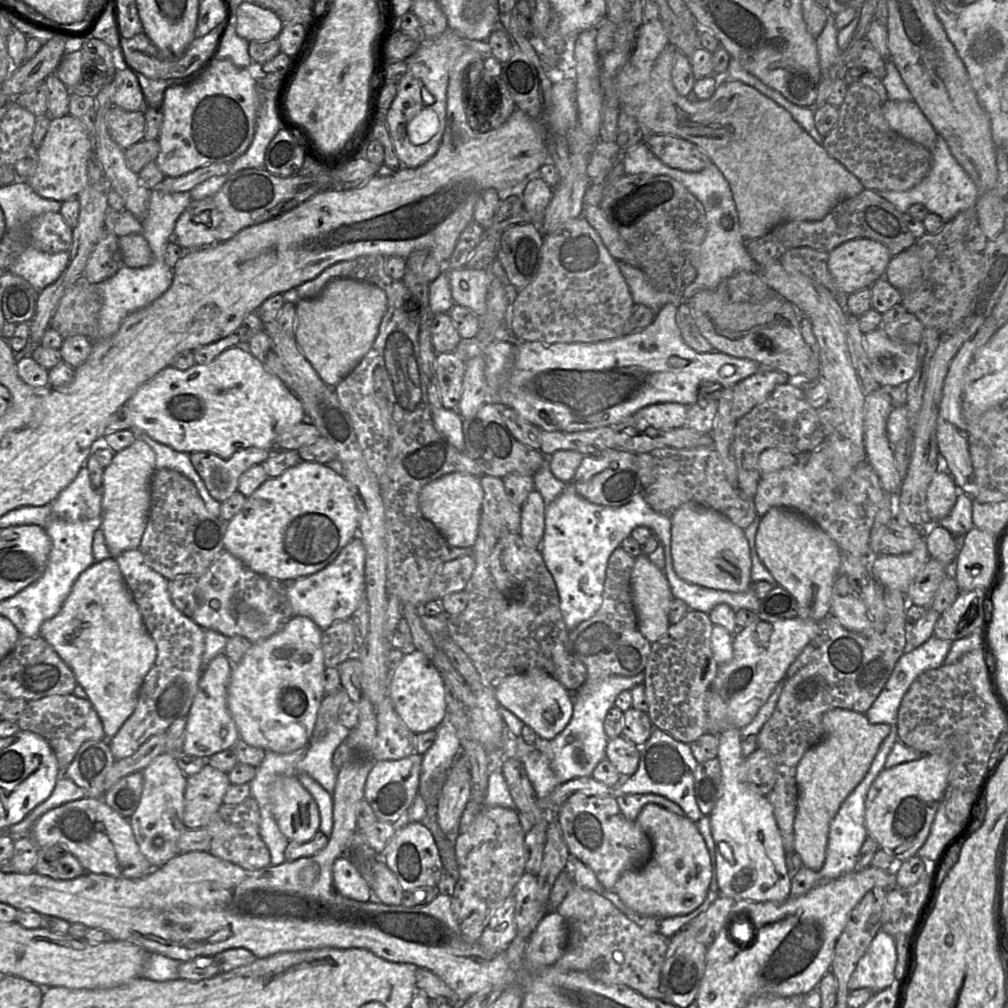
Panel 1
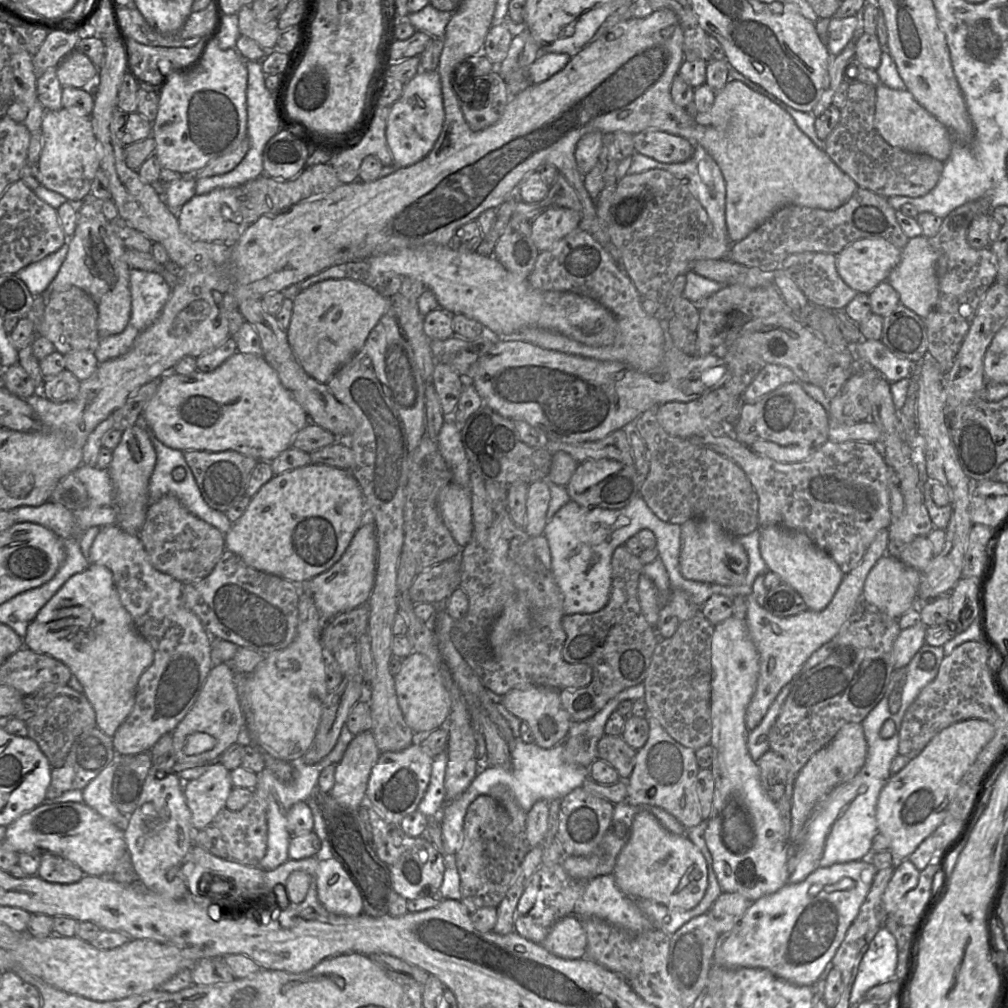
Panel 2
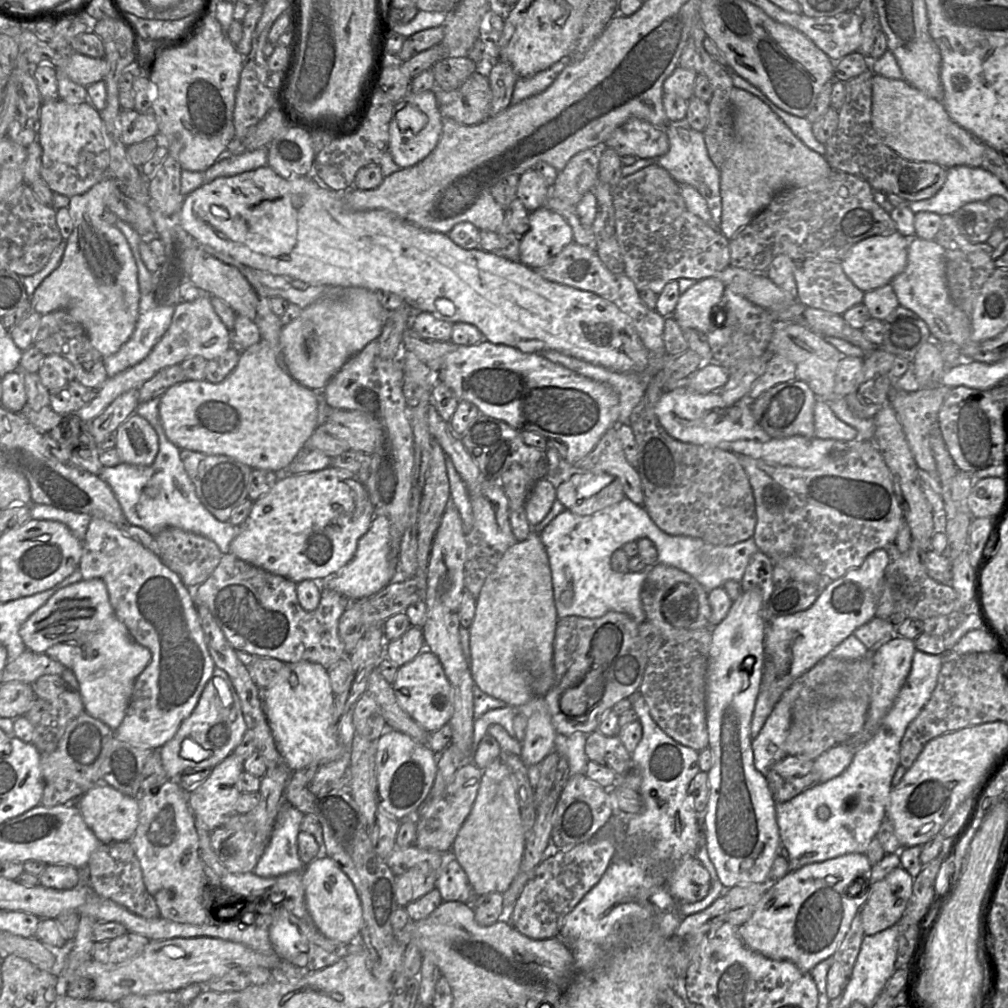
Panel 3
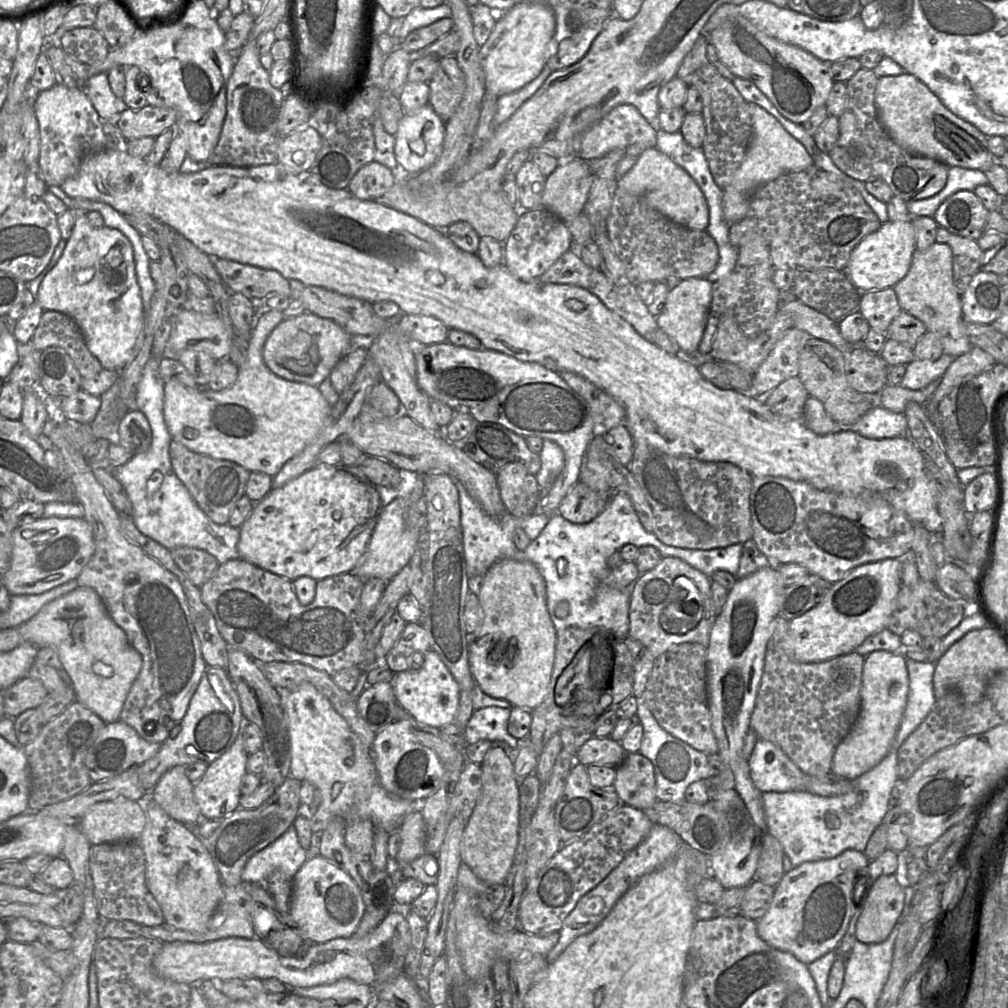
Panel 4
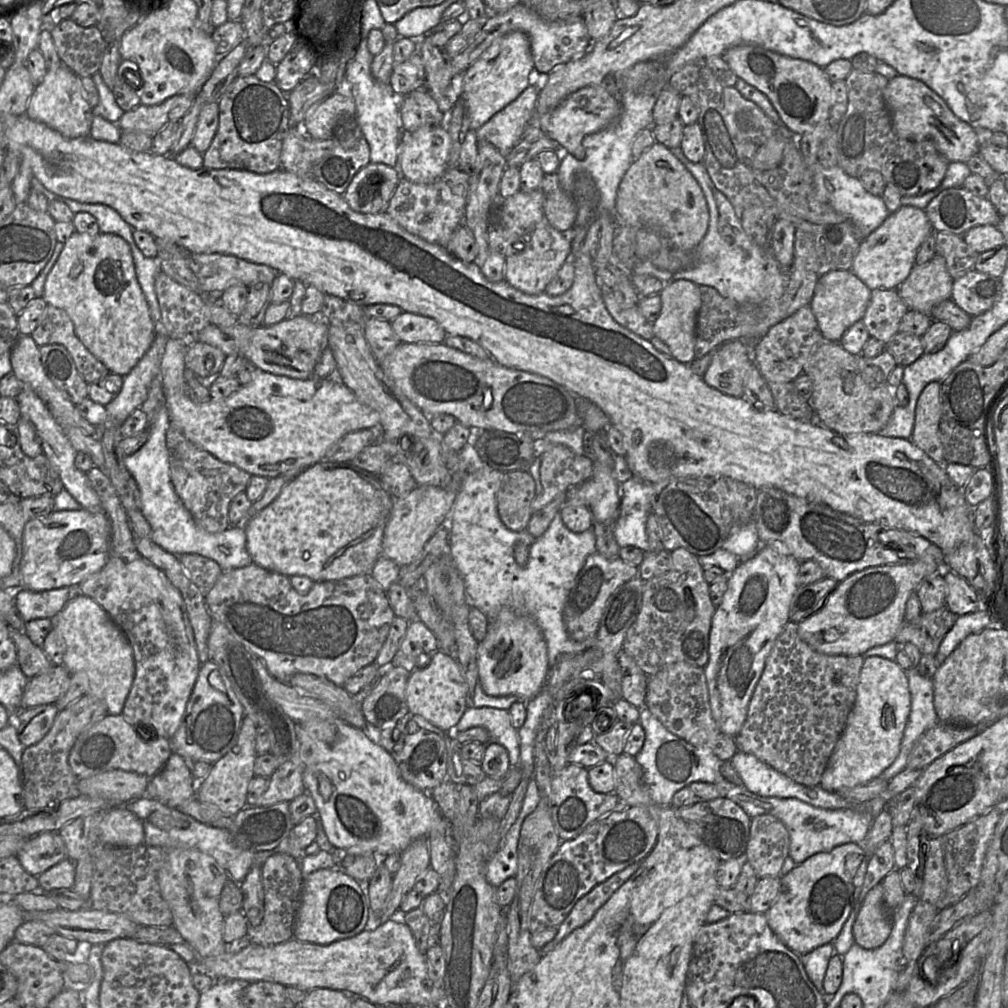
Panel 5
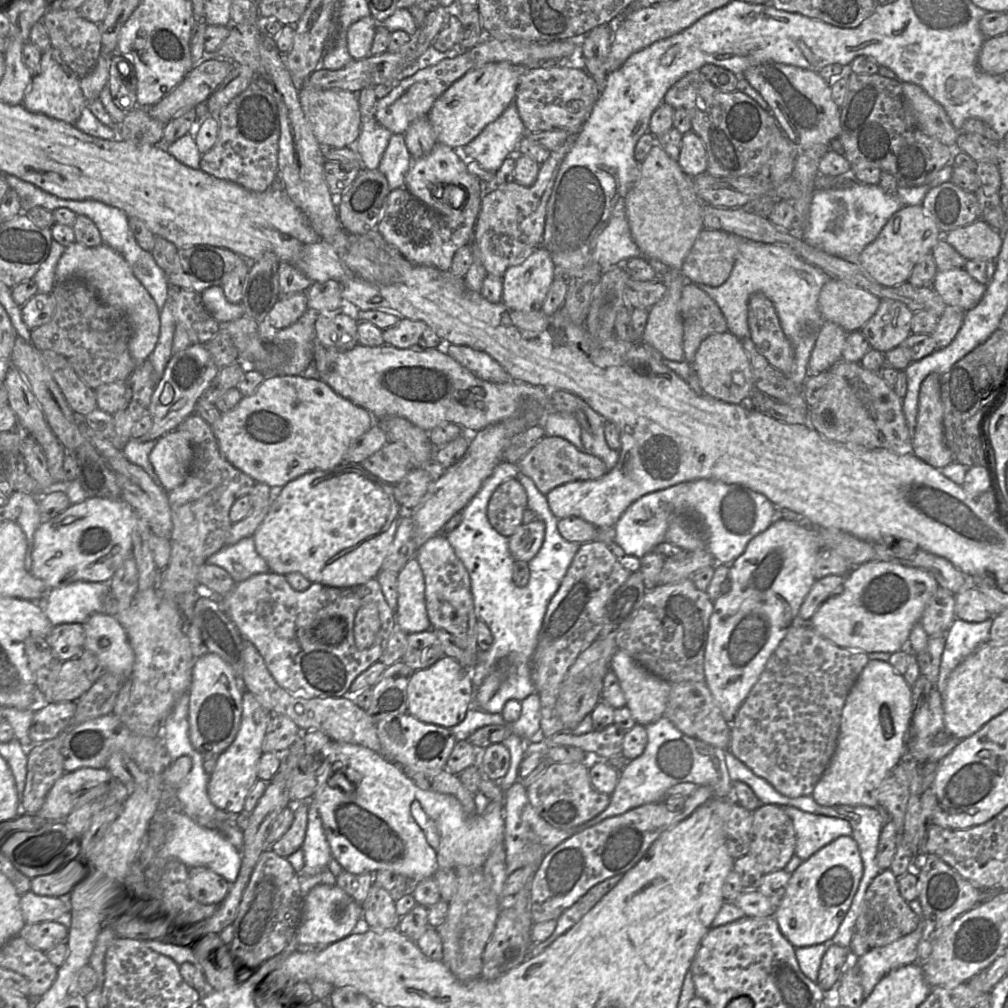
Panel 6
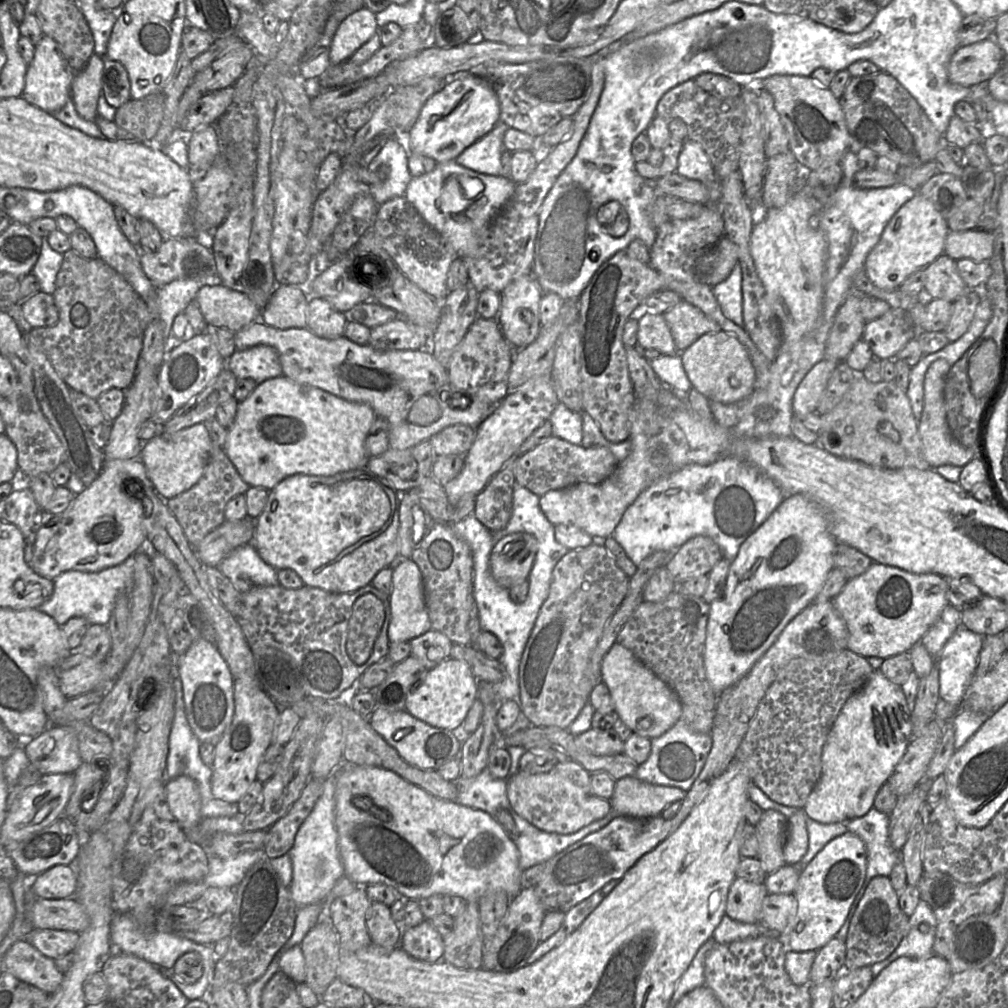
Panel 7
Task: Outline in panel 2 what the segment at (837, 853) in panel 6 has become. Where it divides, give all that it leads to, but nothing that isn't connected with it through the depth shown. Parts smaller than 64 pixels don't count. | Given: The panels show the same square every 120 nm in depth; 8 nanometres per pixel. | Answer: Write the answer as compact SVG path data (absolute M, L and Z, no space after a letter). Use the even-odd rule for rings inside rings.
M868 858L819 867L802 882L787 883L775 893L750 903L742 919L727 934L722 934L714 952L714 965L726 968L765 969L797 985L814 986L831 966L848 928L859 913L877 869Z

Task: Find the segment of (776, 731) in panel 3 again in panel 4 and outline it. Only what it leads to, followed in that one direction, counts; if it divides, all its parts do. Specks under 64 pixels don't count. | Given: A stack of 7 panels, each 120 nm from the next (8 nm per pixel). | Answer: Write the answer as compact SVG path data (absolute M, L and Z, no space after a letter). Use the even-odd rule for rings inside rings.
M758 738L749 758L750 777L761 792L806 791L810 776L804 774L776 744Z

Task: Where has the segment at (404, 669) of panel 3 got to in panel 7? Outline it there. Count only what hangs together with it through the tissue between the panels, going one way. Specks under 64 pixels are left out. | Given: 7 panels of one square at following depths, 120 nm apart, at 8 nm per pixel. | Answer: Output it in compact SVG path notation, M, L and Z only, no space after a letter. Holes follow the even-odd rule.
M447 658L431 669L412 686L405 710L426 724L453 731L460 726L478 696L478 679L469 665L459 659Z

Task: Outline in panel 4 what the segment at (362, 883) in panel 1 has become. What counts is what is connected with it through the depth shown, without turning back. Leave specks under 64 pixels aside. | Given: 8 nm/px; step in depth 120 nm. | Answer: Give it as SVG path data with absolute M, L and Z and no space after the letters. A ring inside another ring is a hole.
M321 855L305 861L293 878L289 924L314 944L349 938L366 912L362 894L351 876Z

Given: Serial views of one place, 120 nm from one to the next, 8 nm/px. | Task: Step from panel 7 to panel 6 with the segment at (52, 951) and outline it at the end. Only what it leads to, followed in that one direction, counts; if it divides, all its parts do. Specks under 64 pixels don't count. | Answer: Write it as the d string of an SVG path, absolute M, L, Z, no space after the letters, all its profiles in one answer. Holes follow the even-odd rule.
M45 921L25 923L18 935L32 947L47 953L59 943L67 942L68 934L67 925L57 921Z

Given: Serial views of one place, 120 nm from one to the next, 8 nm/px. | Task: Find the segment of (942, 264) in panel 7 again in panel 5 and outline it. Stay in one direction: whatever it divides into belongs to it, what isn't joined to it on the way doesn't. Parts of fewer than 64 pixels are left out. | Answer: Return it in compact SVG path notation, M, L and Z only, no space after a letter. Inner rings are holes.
M974 269L954 280L951 300L970 316L992 308L1001 296L1001 280Z

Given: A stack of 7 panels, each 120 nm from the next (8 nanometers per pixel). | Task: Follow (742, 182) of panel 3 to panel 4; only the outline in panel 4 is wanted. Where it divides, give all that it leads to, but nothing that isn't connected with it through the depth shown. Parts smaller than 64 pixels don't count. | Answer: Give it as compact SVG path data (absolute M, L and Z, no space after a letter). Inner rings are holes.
M748 102L748 108L752 118L753 137L741 165L729 185L723 189L722 195L723 216L729 226L745 217L750 198L759 186L782 174L800 172L814 165L813 158L805 147L774 116L755 103Z

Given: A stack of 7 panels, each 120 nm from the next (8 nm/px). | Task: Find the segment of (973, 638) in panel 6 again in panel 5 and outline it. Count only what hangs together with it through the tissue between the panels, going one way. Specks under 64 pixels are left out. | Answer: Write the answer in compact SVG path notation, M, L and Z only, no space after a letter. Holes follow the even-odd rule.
M984 610L958 616L935 655L938 665L941 665L967 636L981 632L991 625L995 623Z

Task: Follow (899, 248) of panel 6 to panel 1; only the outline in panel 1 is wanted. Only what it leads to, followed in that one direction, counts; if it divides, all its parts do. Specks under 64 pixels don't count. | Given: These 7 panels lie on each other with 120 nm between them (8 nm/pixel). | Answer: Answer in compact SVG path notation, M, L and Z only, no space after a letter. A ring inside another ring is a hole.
M856 238L829 252L828 269L845 295L870 288L884 277L892 258L888 248L869 238Z

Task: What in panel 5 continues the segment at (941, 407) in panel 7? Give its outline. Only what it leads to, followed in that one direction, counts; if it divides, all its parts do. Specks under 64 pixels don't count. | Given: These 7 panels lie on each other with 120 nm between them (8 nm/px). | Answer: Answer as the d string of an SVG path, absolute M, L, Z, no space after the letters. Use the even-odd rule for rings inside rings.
M930 382L921 392L910 440L938 464L946 463L940 439L941 385Z

